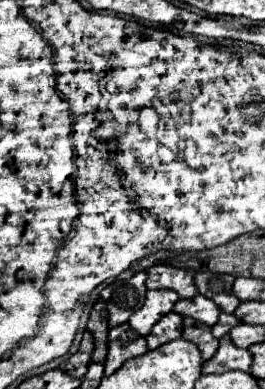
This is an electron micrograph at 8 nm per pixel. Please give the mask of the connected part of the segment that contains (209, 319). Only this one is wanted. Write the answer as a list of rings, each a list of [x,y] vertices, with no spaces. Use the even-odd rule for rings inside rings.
[[[196,294],[194,298],[180,298],[174,304],[174,312],[180,316],[190,316],[196,322],[202,322],[206,326],[214,326],[218,322],[220,308],[208,298],[204,298],[202,294]]]

